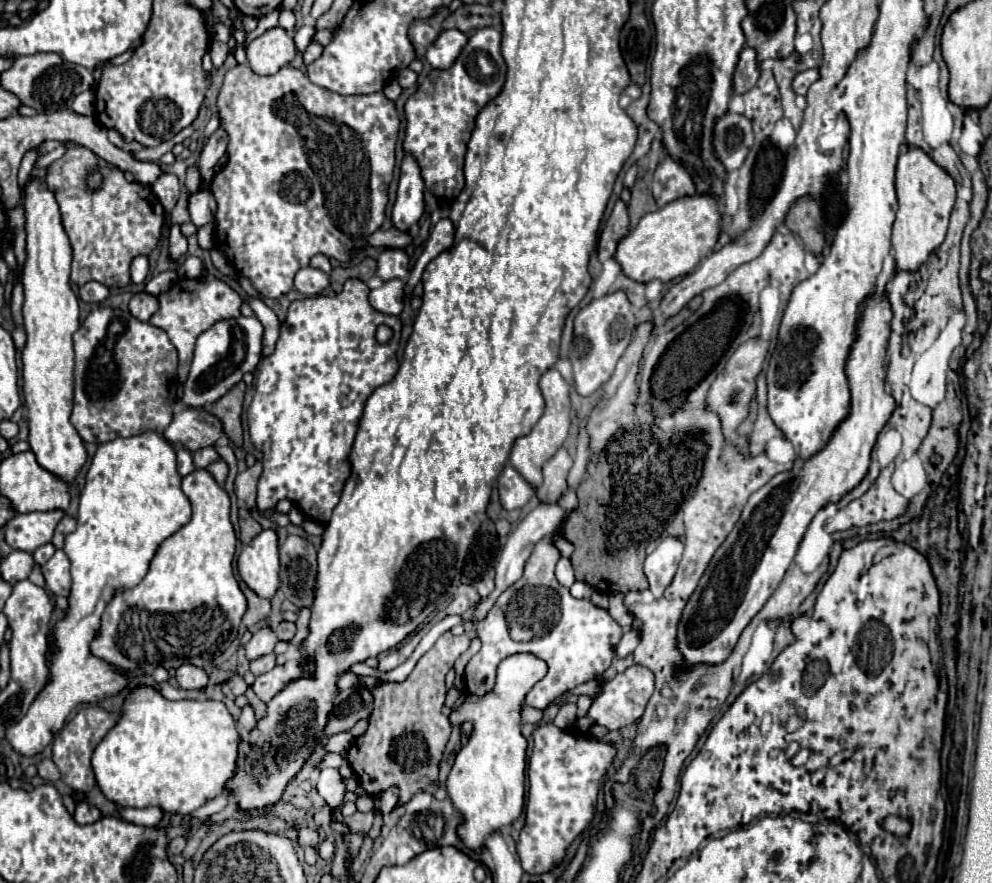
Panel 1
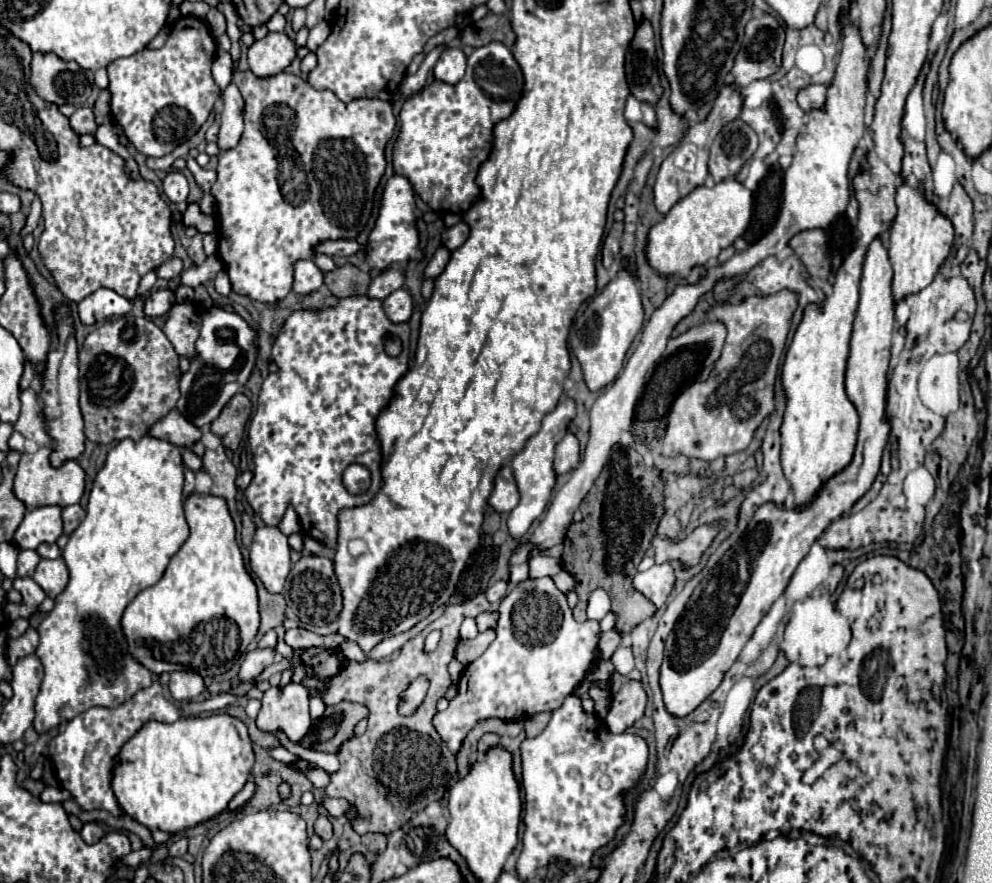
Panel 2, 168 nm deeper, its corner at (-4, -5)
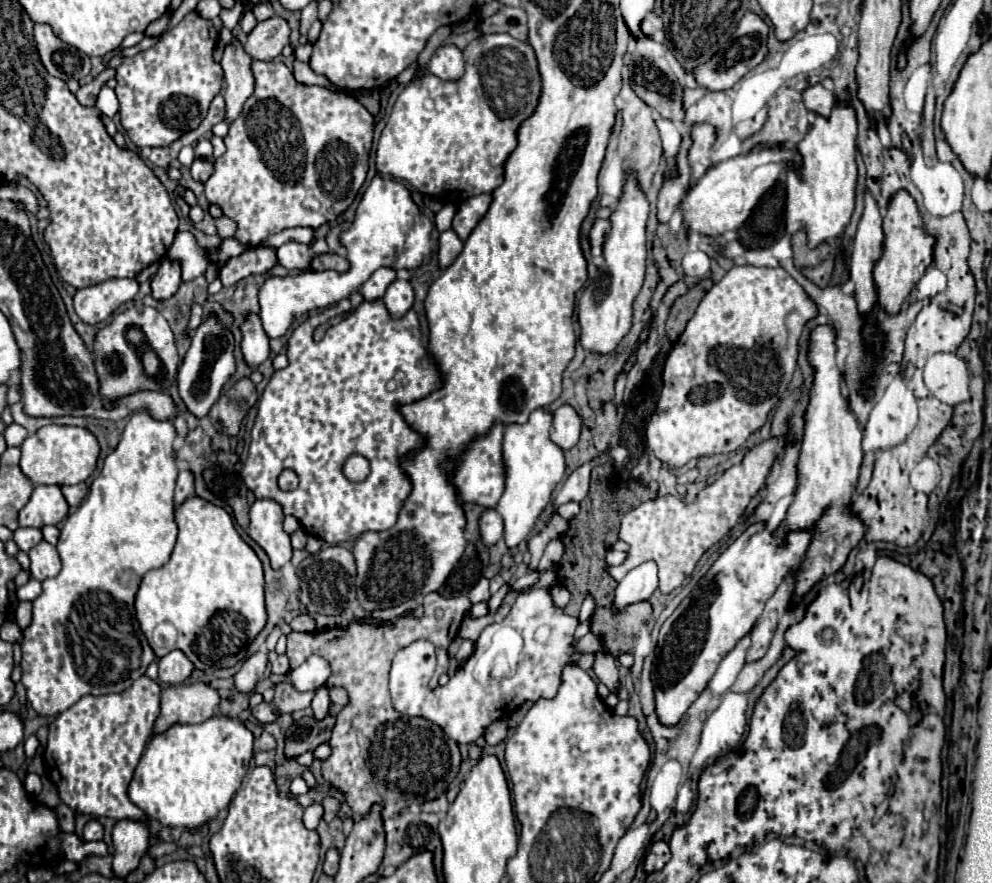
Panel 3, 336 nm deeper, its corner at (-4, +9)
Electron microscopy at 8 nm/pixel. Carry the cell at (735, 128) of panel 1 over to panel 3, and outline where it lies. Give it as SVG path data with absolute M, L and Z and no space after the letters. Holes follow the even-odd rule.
M711 124L695 126L693 128L693 146L689 152L689 160L697 162L701 160L703 164L711 164L711 150L713 150L713 140L717 140L717 132L713 132Z

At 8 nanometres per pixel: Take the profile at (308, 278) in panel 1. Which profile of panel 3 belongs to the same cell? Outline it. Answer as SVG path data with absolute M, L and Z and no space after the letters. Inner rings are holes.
M287 242L277 248L277 260L287 270L311 270L311 248L299 242Z

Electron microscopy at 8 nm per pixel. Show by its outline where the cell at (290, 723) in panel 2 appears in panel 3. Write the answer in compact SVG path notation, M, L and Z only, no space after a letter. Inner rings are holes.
M261 702L259 706L253 708L253 716L261 722L261 724L273 724L277 720L277 708L271 702Z

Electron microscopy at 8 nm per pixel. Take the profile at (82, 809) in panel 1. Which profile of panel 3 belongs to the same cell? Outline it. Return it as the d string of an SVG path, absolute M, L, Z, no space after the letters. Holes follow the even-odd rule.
M89 820L89 822L85 824L83 838L85 838L85 840L101 840L101 838L103 838L103 826L101 826L97 820Z

